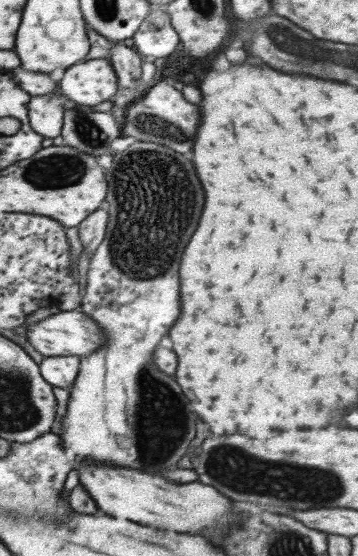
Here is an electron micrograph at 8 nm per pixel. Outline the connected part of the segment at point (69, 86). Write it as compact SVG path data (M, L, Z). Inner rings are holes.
M105 58L79 61L74 66L68 67L64 71L64 76L58 81L60 94L78 105L98 105L101 101L110 99L117 89L117 79L114 71L110 66L110 61Z

